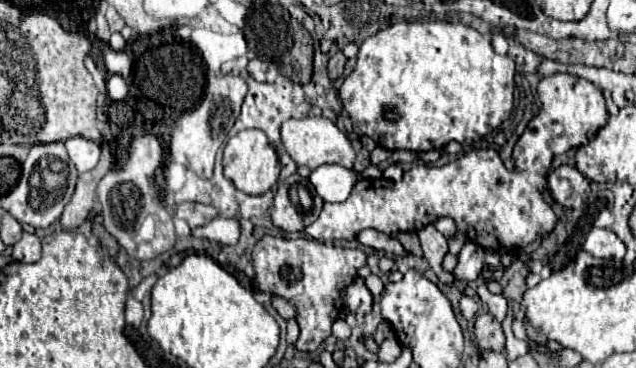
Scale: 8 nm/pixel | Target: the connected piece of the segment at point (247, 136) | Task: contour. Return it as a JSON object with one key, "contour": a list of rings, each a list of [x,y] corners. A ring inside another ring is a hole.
{"contour":[[[258,129],[236,133],[224,147],[222,165],[224,177],[228,177],[234,183],[234,187],[244,191],[246,195],[264,195],[276,185],[280,173],[276,151],[272,149],[272,145],[268,145],[268,137],[264,137],[264,133],[260,133]]]}

